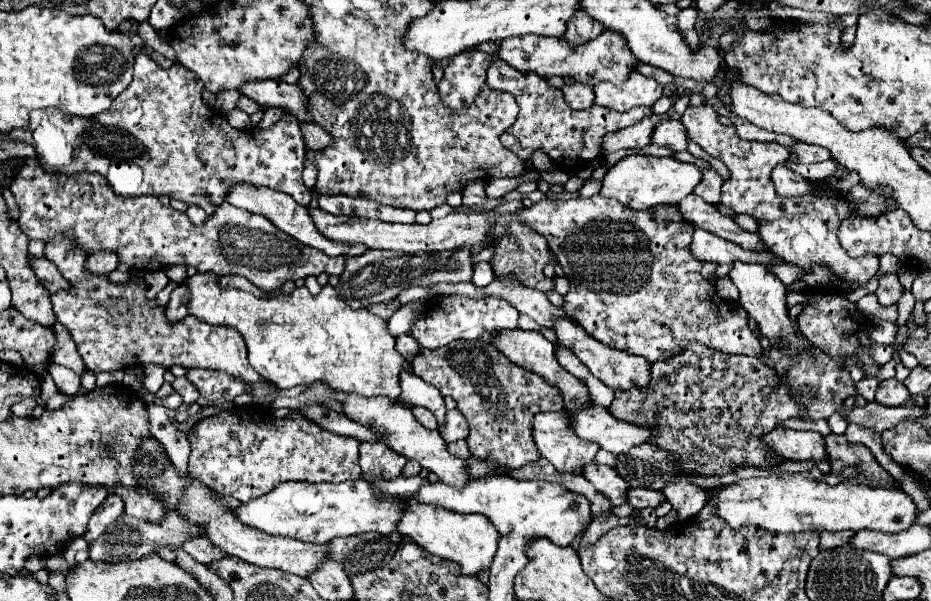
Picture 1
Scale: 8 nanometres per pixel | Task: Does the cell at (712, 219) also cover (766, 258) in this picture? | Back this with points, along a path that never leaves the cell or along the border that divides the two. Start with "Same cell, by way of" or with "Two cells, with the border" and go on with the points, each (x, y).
Two cells, with the border (695, 227), (707, 230), (728, 242), (733, 242), (743, 249), (751, 250), (752, 252), (768, 251)

